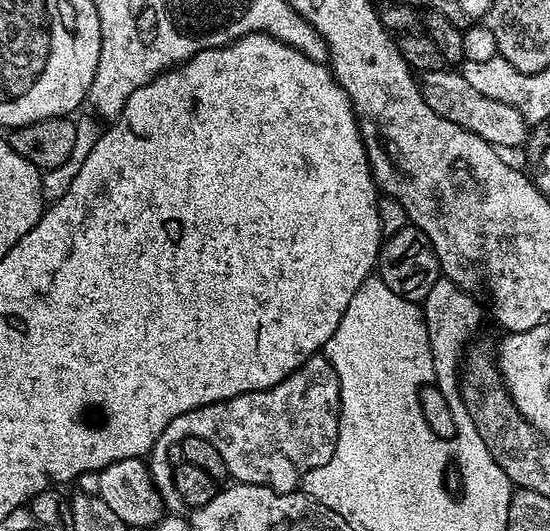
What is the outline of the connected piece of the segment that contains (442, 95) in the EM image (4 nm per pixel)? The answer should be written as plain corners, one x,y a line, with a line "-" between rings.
462,71
424,72
421,76
421,87
425,102
429,102
429,110
433,110
441,118
445,118
465,130
476,132
482,140
495,145
496,149
519,148
526,142
529,125
525,118
511,106
478,93
465,80

